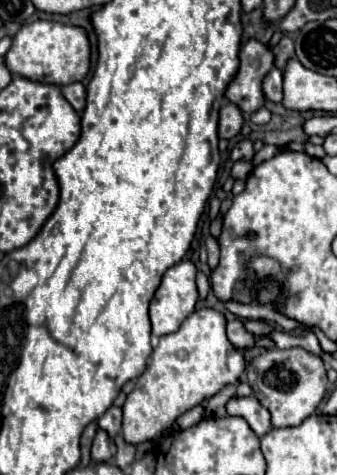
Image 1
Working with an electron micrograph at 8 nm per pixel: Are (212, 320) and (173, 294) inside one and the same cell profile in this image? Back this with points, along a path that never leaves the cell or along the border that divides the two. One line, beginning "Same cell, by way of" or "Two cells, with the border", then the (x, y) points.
Two cells, with the border (157, 339), (162, 335), (169, 335), (178, 331), (180, 325), (199, 306)

